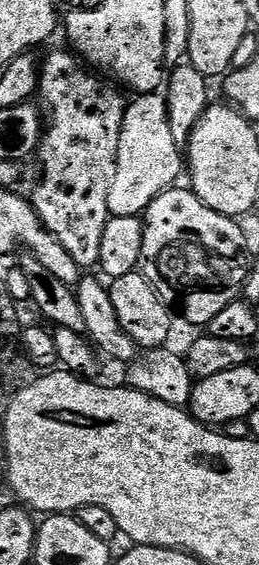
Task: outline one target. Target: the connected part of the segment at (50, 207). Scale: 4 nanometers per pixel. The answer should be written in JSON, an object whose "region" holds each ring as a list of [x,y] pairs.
{"region":[[[64,49],[53,51],[41,62],[37,98],[45,107],[45,129],[37,159],[43,165],[43,175],[35,191],[29,194],[29,201],[45,229],[64,245],[65,251],[69,252],[80,270],[91,272],[99,265],[101,232],[105,232],[109,217],[109,187],[113,185],[113,172],[117,172],[117,144],[121,140],[125,98],[109,83],[102,82],[95,75],[98,73],[88,69],[70,49]]]}

